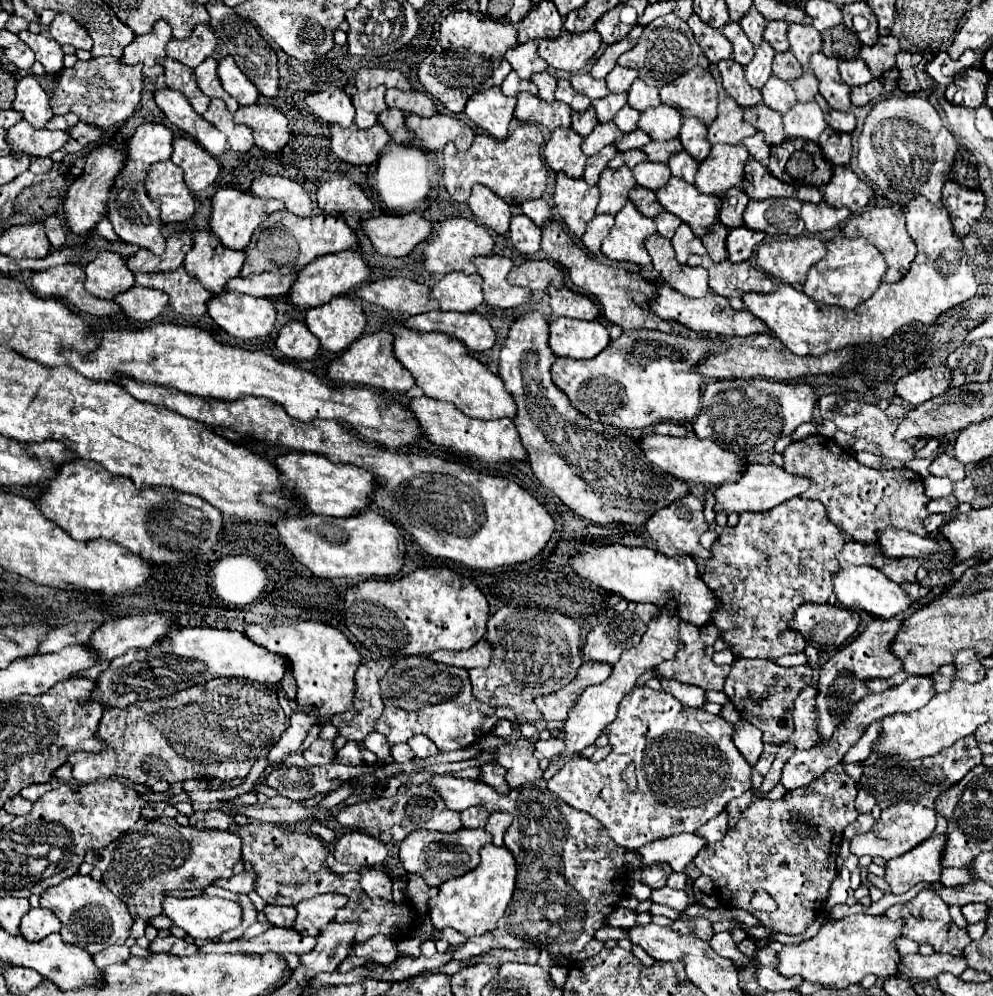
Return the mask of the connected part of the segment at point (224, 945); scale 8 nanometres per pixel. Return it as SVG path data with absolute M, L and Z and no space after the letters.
M270 928L256 938L240 938L232 942L202 942L198 944L200 952L256 952L256 954L308 954L316 944L316 938L300 936L294 928Z

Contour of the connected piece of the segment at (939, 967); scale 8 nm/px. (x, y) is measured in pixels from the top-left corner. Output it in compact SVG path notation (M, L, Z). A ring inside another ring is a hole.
M908 954L900 956L898 962L898 974L908 976L910 980L932 980L940 972L950 972L954 976L960 976L966 970L964 956L948 956L948 954Z

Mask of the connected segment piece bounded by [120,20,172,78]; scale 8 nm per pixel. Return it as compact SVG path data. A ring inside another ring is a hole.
M158 20L152 28L152 32L136 36L132 44L124 48L124 54L120 58L122 64L142 64L142 76L144 78L156 78L162 76L162 68L158 66L158 58L166 56L164 46L168 40L172 40L172 30L164 20Z

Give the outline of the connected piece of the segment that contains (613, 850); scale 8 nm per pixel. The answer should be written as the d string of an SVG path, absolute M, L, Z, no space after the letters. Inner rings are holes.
M434 776L422 784L434 788L448 808L462 812L470 806L484 806L488 812L510 812L514 822L512 834L506 832L506 848L516 860L516 888L496 930L484 936L472 936L466 944L456 946L452 960L468 960L490 948L544 948L550 954L580 952L604 924L604 916L616 910L626 896L624 886L628 874L624 866L626 850L612 844L604 826L586 812L570 808L556 794L544 788L544 780L536 780L522 788L500 796L494 788L478 780L454 776ZM536 922L544 922L546 930L538 930Z

